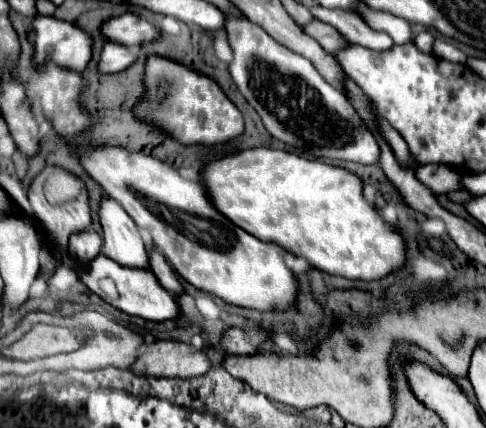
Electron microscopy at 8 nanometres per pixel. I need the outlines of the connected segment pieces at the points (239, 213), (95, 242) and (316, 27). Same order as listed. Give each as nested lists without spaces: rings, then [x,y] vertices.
[[[248,148],[232,152],[220,160],[208,162],[202,170],[202,180],[212,200],[212,206],[238,228],[264,242],[276,242],[284,250],[302,256],[310,266],[326,274],[352,280],[378,280],[404,264],[404,240],[394,226],[388,226],[376,208],[366,202],[362,182],[356,174],[330,164],[300,158],[296,154],[272,148]]]
[[[84,230],[84,232],[76,232],[70,236],[68,252],[80,258],[80,262],[90,262],[92,258],[100,254],[100,244],[102,240],[94,230]]]
[[[312,20],[312,22],[304,24],[304,26],[302,26],[302,32],[308,34],[310,38],[314,38],[314,40],[316,40],[326,52],[330,52],[330,54],[334,54],[338,48],[342,48],[342,46],[348,44],[348,42],[338,34],[336,28],[328,26],[328,24],[324,24],[324,22],[318,22],[318,20]]]

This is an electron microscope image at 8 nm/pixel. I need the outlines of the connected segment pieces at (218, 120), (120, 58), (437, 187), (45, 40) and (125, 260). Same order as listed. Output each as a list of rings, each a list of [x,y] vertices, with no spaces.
[[[148,56],[146,62],[146,96],[138,106],[138,116],[144,120],[156,118],[164,122],[178,142],[184,144],[222,144],[244,132],[242,114],[220,94],[220,88],[200,74],[160,56]]]
[[[106,42],[102,56],[100,56],[100,72],[120,72],[130,68],[136,62],[134,50],[122,46],[118,42]]]
[[[420,164],[416,168],[416,178],[428,186],[434,194],[448,194],[452,190],[462,190],[460,176],[448,166],[436,164]]]
[[[36,16],[32,26],[30,40],[36,48],[34,64],[54,60],[58,66],[84,72],[94,48],[94,38],[86,30],[52,16]]]
[[[104,196],[100,202],[100,224],[104,232],[104,254],[128,268],[148,268],[148,252],[138,226],[124,208]]]

